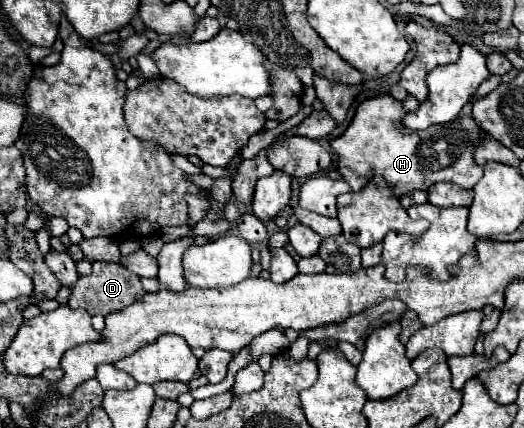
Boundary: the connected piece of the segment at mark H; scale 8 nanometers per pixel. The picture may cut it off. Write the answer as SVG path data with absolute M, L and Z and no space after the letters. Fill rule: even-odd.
M389 94L365 100L351 120L349 128L331 142L337 152L337 170L353 190L367 186L373 176L381 176L397 198L417 190L429 190L431 184L451 182L471 190L483 176L483 168L473 160L475 148L485 140L485 130L473 116L455 118L449 124L435 124L421 132L401 132L401 120L407 114L403 102Z

